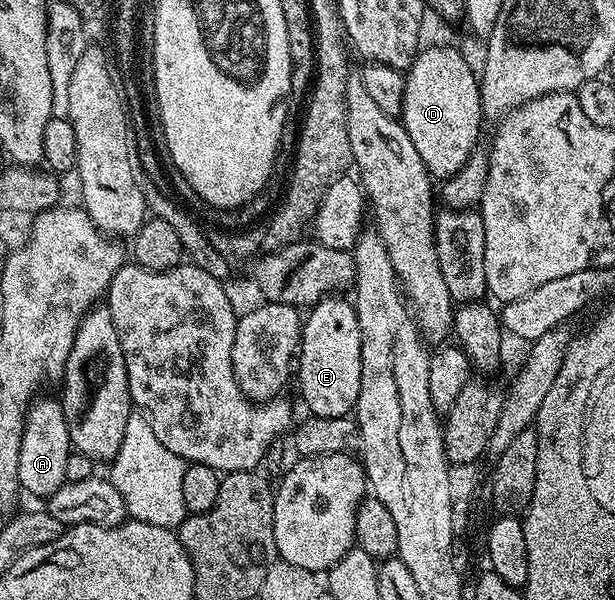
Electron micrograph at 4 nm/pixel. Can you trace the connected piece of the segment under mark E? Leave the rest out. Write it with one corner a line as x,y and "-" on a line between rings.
326,295
317,305
307,310
300,331
298,377
300,393
308,404
307,412
314,417
346,417
356,408
358,391
362,387
362,339
358,327
356,306
344,295

